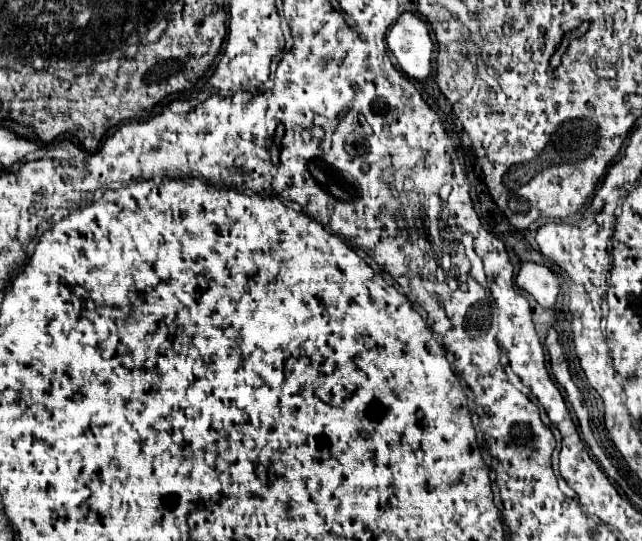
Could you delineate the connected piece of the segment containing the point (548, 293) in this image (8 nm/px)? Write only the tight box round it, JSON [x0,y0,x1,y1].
[516,261,560,307]

